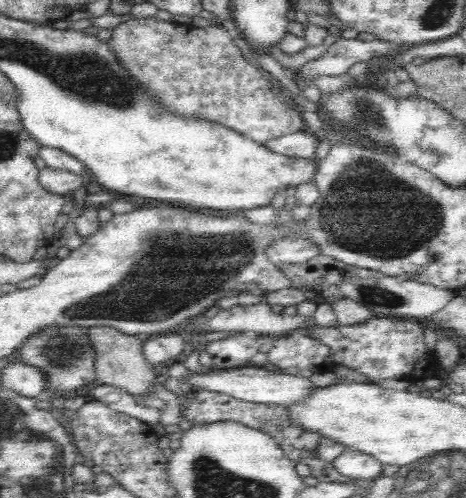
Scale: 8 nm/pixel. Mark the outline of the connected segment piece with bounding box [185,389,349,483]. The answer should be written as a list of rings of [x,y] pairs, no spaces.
[[[202,389],[196,391],[194,403],[192,403],[185,412],[185,418],[192,423],[232,421],[237,424],[243,424],[246,427],[264,431],[268,436],[274,439],[274,442],[284,451],[284,454],[286,454],[288,458],[292,459],[292,462],[308,464],[308,466],[312,468],[311,474],[314,478],[318,478],[320,482],[349,480],[349,478],[340,476],[332,466],[332,463],[324,462],[316,457],[316,444],[318,444],[322,438],[316,433],[304,432],[300,427],[292,425],[292,423],[288,421],[288,415],[286,415],[286,409],[284,409],[283,406],[246,402],[224,393],[220,394]]]

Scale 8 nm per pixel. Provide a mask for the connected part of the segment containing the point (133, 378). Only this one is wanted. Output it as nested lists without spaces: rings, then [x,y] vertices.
[[[95,326],[88,328],[88,341],[94,349],[95,384],[124,389],[135,397],[136,394],[149,394],[158,383],[155,367],[144,359],[143,342],[135,335],[120,332],[113,326]]]

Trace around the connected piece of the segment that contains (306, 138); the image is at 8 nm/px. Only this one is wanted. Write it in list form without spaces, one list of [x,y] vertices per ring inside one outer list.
[[[303,130],[294,134],[276,138],[267,143],[274,152],[286,155],[288,158],[304,158],[316,160],[315,152],[319,137],[310,131]]]

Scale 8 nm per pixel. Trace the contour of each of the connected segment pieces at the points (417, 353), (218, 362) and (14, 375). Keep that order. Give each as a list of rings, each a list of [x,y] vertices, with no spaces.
[[[372,316],[360,326],[325,328],[315,323],[304,331],[329,346],[336,362],[364,374],[370,380],[425,380],[434,377],[440,367],[434,351],[426,349],[424,332],[416,320]]]
[[[238,334],[238,336],[230,336],[218,342],[212,342],[206,351],[212,357],[212,366],[220,368],[220,370],[228,370],[228,368],[238,368],[244,366],[246,362],[250,364],[250,359],[258,354],[258,343],[254,338],[250,338],[251,334]]]
[[[18,360],[8,365],[1,375],[3,388],[26,398],[34,398],[50,388],[48,375],[43,370]]]

